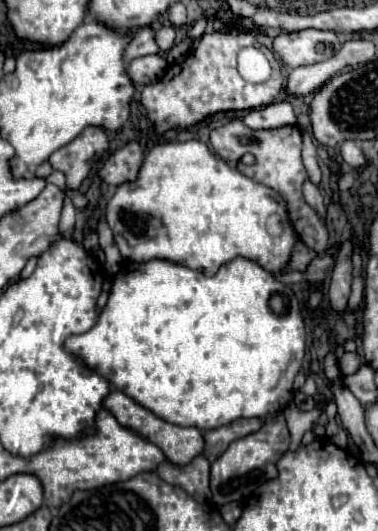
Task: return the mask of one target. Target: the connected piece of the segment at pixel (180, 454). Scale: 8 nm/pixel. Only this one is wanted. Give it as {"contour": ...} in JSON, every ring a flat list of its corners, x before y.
{"contour":[[111,390,111,394,105,398,103,406,117,418,117,422,121,422,121,426,133,430,135,434,143,436,145,440,153,442,155,446,161,446,161,450,163,450,163,454,167,456,169,462,185,466,195,456,199,456,203,452,203,448,205,448,205,440,203,440,201,430,197,430,197,428,185,428,185,426,177,426,177,424,165,422,163,418,155,416,151,410,143,408,141,404,137,404,133,398,129,398,127,394,123,394,121,390]]}

